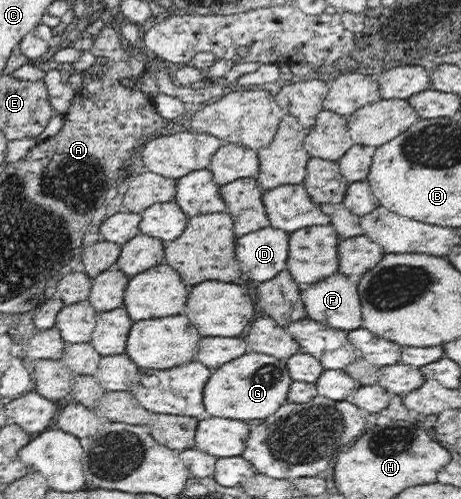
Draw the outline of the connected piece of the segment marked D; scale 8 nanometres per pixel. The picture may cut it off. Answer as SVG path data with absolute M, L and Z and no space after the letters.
M260 229L236 241L236 259L250 279L272 279L286 269L289 233L281 229Z

